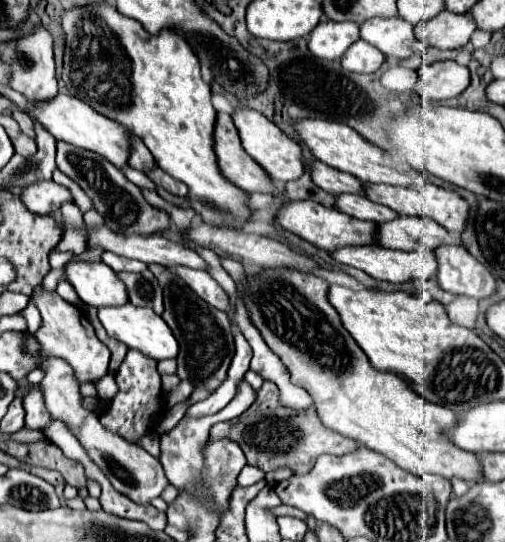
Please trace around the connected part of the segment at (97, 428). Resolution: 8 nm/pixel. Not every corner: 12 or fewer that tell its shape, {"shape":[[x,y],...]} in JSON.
{"shape":[[48,358],[40,382],[112,486],[150,504],[170,484],[160,460],[106,430],[82,406],[74,370]]}

